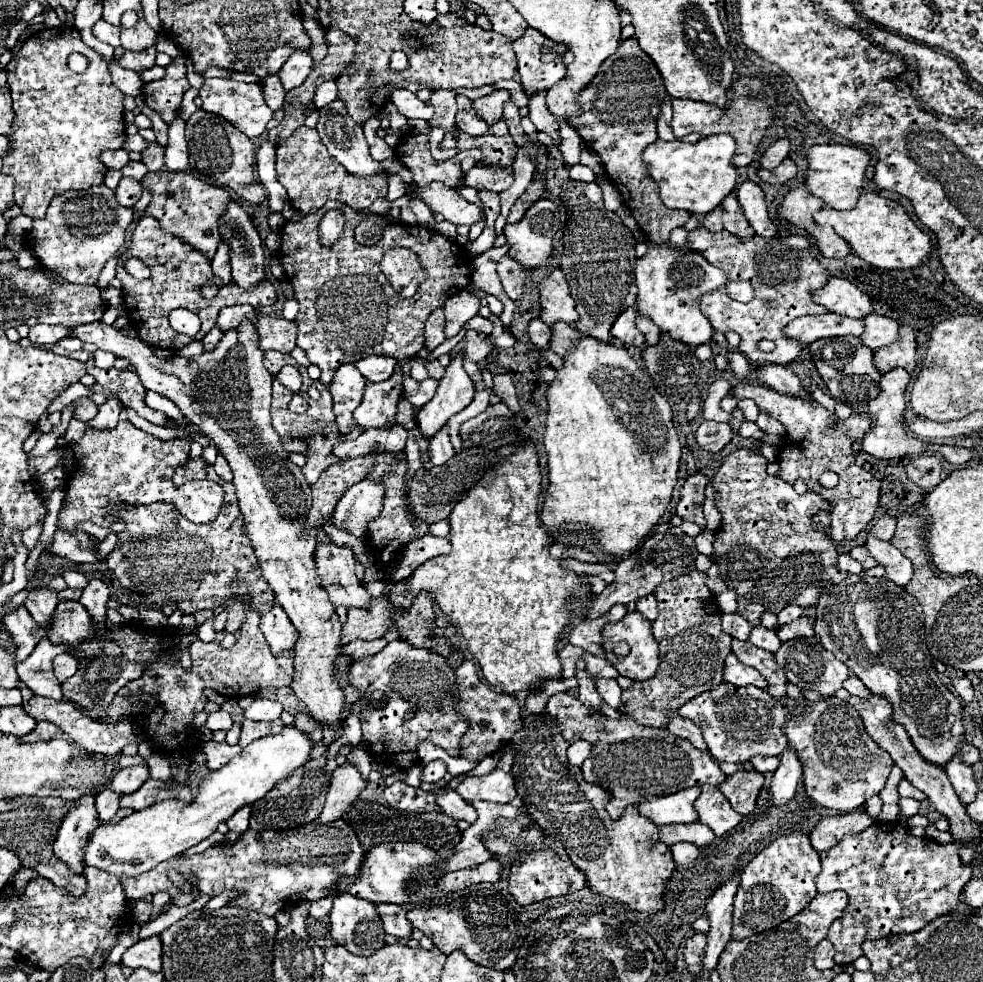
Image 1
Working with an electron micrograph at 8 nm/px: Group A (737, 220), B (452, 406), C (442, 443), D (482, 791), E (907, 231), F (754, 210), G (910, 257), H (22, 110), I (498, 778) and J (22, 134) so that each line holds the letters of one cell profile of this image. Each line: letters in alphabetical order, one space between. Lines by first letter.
A
B
C
D I
E G
F
H J

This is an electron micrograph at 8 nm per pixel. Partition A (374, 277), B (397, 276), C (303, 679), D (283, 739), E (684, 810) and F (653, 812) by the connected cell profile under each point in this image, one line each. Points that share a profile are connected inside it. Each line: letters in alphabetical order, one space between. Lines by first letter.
A
B
C
D
E F

